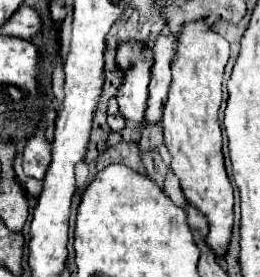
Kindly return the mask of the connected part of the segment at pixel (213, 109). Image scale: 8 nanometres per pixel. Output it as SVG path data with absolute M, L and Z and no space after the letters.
M207 19L183 23L177 35L177 51L171 63L169 99L163 109L165 147L171 153L171 169L181 181L185 199L193 203L209 223L207 243L215 253L225 253L233 229L233 187L225 173L221 153L219 105L223 95L223 69L229 59L229 43L211 29Z

